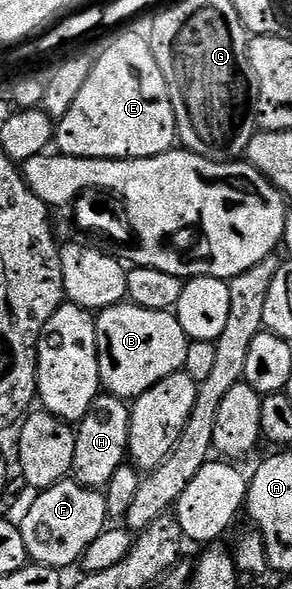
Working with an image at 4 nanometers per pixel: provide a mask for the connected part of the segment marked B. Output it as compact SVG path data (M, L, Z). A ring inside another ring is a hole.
M123 301L95 315L98 368L103 389L116 398L135 400L166 376L179 374L186 364L189 339L175 313L151 310Z

